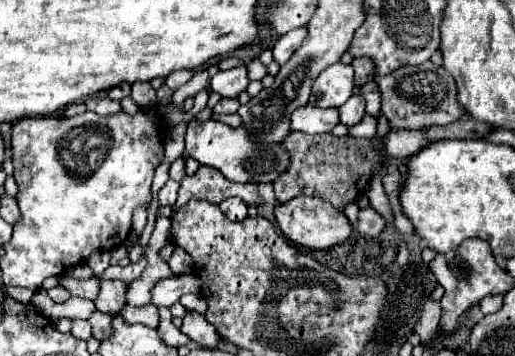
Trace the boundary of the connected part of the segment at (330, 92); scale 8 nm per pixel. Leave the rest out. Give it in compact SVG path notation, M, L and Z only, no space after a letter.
M332 64L312 84L308 104L320 108L340 108L354 90L354 68L350 64Z

